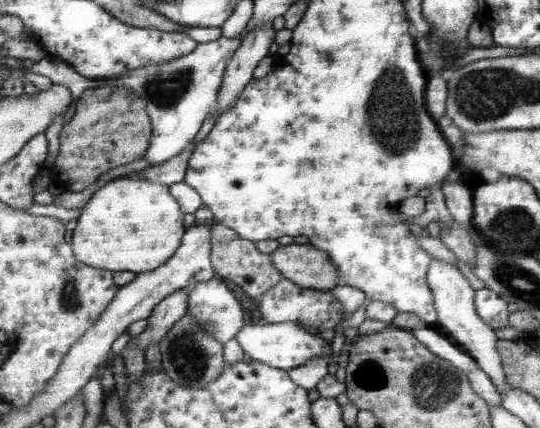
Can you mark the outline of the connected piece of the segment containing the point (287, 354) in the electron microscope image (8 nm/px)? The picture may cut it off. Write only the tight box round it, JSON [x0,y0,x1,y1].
[235,322,331,371]

